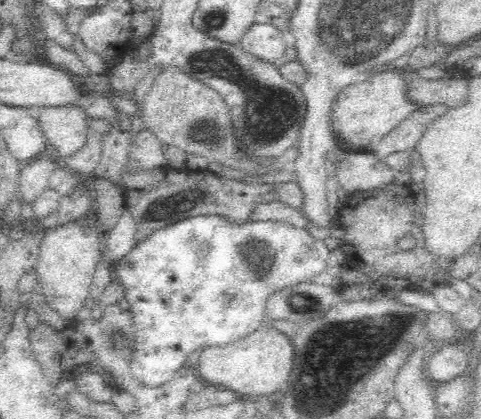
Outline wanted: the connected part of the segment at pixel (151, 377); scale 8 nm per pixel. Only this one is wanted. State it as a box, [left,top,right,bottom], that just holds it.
[114,215,330,387]

